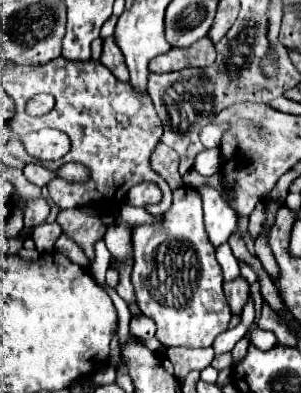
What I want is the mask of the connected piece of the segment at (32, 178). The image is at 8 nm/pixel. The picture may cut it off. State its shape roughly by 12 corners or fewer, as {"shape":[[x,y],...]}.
{"shape":[[25,164],[23,174],[31,184],[43,186],[55,176],[39,164]]}

